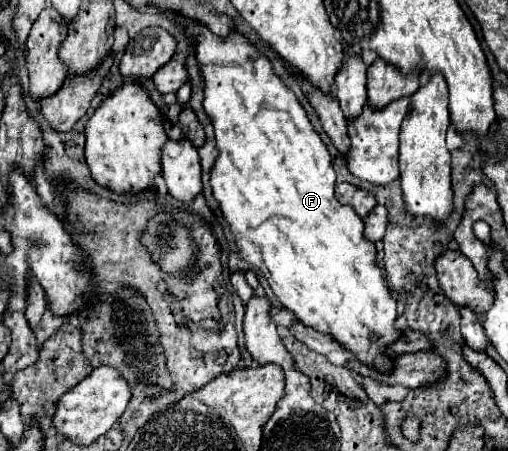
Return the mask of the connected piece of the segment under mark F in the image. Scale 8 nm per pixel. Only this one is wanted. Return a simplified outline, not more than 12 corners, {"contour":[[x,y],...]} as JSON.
{"contour":[[196,28],[242,258],[388,372],[398,310],[270,60]]}

